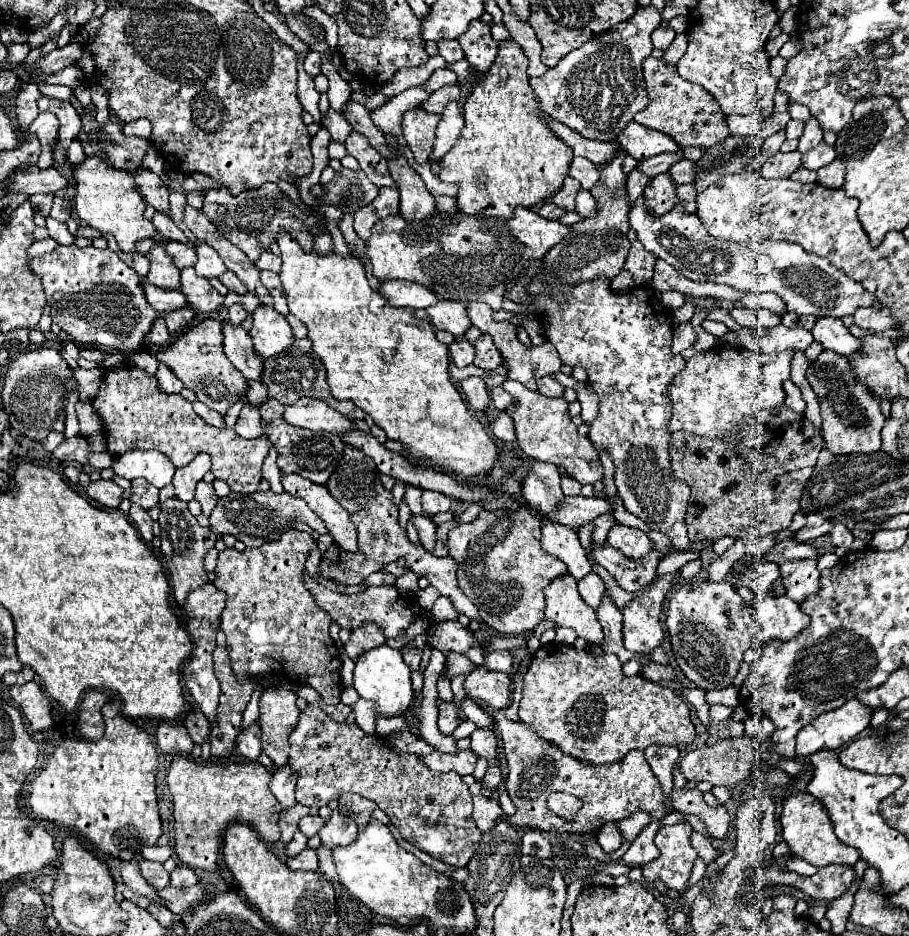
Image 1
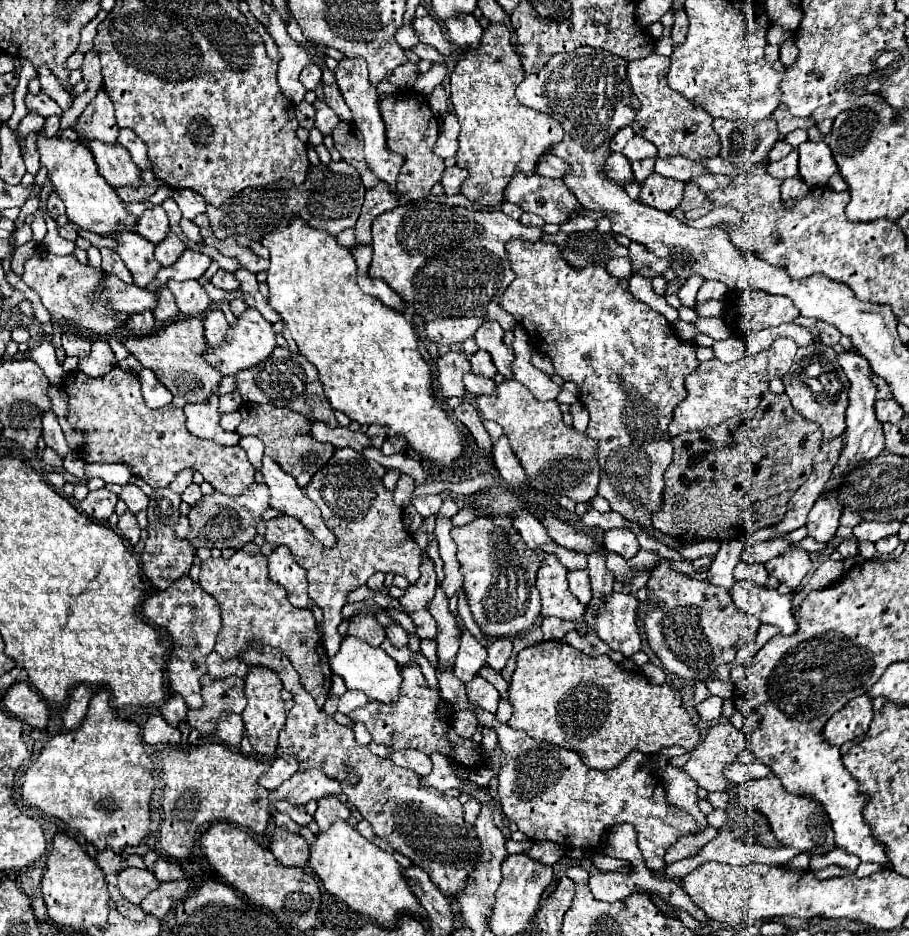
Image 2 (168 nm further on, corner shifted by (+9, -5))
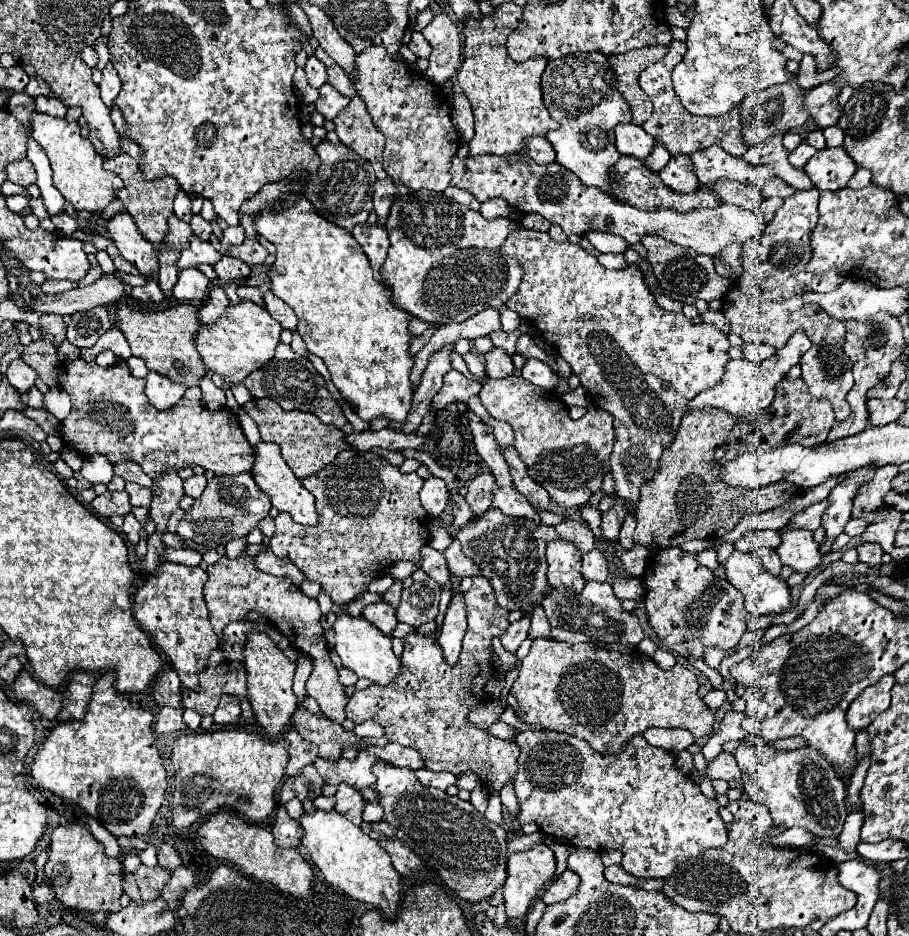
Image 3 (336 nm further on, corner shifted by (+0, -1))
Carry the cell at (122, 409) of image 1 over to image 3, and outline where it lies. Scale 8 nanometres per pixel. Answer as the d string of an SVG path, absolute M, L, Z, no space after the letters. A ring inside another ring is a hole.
M83 358L65 360L59 368L59 386L71 396L71 414L61 422L61 440L77 450L83 456L103 454L109 458L111 464L121 462L123 458L135 458L145 470L147 476L157 478L167 466L179 470L187 466L203 466L213 470L215 474L239 474L249 472L253 466L253 448L247 442L239 420L231 408L221 408L217 412L209 412L203 408L201 402L191 402L181 398L173 408L167 412L157 410L149 404L145 396L145 380L135 378L129 372L127 362L117 362L109 368L101 368L95 362L85 362Z

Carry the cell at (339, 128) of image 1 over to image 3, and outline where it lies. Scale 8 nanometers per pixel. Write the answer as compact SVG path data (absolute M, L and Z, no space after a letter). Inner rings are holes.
M323 84L319 88L319 98L315 100L315 108L317 112L321 112L325 116L325 120L333 120L347 104L349 104L349 98L339 94L331 84Z

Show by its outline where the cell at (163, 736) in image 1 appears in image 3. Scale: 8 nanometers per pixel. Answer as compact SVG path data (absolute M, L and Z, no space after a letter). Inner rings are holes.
M163 706L157 722L155 722L155 732L159 734L169 734L169 732L187 732L187 726L181 720L183 716L183 708L171 708L171 706Z

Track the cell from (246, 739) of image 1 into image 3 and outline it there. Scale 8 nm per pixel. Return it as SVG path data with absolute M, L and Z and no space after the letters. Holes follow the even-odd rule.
M223 694L221 702L213 714L215 724L221 726L229 726L229 724L237 724L241 716L241 708L239 708L239 698L233 694Z

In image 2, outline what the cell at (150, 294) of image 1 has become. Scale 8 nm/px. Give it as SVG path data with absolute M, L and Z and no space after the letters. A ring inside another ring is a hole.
M108 274L102 284L104 284L102 300L106 300L110 304L110 308L114 308L118 312L138 314L144 310L154 310L158 304L156 292L138 288L136 284L126 284L126 282L118 280L116 276Z

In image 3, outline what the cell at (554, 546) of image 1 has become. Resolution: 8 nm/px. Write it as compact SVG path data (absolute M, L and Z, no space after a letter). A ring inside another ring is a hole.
M513 486L495 488L491 500L493 500L493 508L499 508L507 516L523 516L523 518L531 518L539 524L539 516L535 512L535 508Z

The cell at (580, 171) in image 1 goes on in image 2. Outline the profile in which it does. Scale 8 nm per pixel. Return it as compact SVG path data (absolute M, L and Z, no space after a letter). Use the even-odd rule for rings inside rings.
M546 154L540 162L538 162L538 174L546 176L550 180L564 180L566 174L570 174L570 164L564 162L562 158L554 156L554 154Z

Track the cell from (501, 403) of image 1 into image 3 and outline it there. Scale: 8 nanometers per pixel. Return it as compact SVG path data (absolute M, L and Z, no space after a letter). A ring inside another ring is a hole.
M467 352L467 354L463 354L463 360L465 360L467 368L469 368L477 378L483 378L483 376L485 376L485 364L483 364L483 360L481 360L477 354Z

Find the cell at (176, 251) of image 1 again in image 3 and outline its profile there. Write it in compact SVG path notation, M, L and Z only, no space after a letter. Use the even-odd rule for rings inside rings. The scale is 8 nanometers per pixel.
M169 216L167 224L169 224L169 232L167 232L167 236L165 236L165 244L171 246L171 248L175 248L175 250L187 248L189 238L193 236L189 224L183 222L183 220L179 220L177 216Z

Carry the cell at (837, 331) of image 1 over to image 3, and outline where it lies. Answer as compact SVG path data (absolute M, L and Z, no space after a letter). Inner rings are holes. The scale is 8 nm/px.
M863 468L863 472L851 472L851 476L847 476L839 486L835 486L835 490L831 492L829 500L831 506L827 508L827 512L823 514L823 528L827 530L827 540L821 544L821 554L827 554L831 550L833 540L843 532L845 524L851 518L851 508L853 508L853 498L859 490L859 486L873 478L875 468Z

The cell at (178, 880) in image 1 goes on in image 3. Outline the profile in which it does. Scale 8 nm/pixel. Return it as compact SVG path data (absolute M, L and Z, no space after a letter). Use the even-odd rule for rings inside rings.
M161 844L161 846L157 848L157 858L159 858L159 866L167 868L169 872L175 870L177 866L181 866L181 858L179 858L179 854L177 854L175 848L169 846L169 844Z

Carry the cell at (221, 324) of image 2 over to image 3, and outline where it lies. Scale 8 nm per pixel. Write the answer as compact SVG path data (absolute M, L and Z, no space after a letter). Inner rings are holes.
M213 286L209 292L209 300L205 302L205 306L199 308L199 322L201 324L211 324L211 320L219 320L219 316L223 316L223 312L227 310L231 302L227 300L225 292L221 286Z

